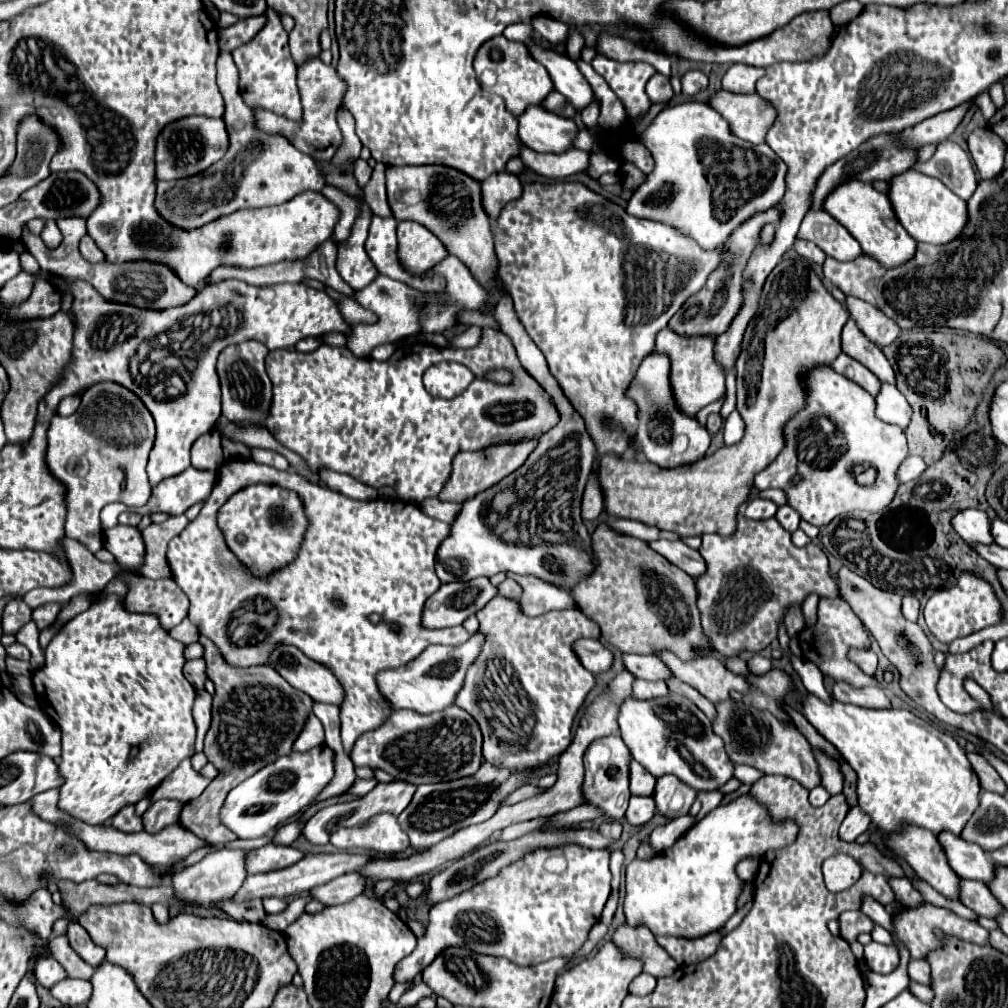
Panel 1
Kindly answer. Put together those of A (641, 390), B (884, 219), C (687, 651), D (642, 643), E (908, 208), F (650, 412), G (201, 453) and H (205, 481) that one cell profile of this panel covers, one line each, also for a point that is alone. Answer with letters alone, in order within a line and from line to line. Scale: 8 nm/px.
A F
B
C D
E
G
H

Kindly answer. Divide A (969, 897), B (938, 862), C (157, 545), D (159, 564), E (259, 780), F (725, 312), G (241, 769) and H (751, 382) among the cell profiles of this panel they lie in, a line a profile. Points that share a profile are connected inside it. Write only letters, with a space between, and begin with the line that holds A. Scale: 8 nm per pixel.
A
B
C D
E
F
G
H

